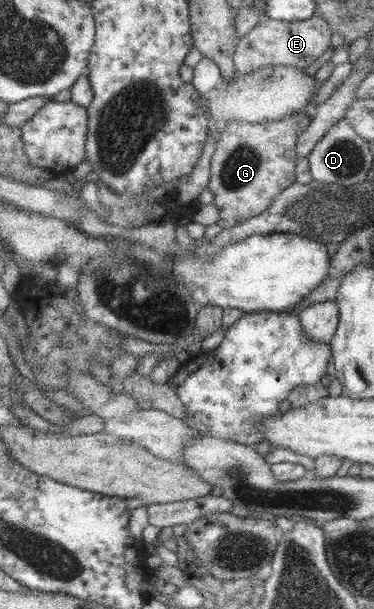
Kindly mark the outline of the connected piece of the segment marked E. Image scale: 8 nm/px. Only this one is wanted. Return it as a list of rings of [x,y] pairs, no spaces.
[[[312,16],[312,18],[294,22],[266,17],[240,38],[233,55],[236,74],[250,75],[253,71],[269,65],[306,69],[332,46],[332,34],[330,25],[320,17]]]

